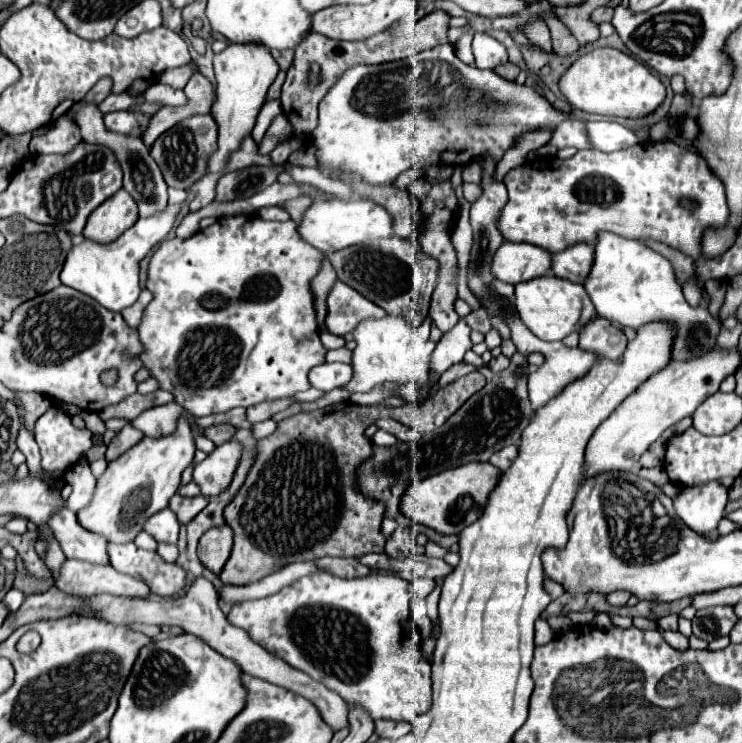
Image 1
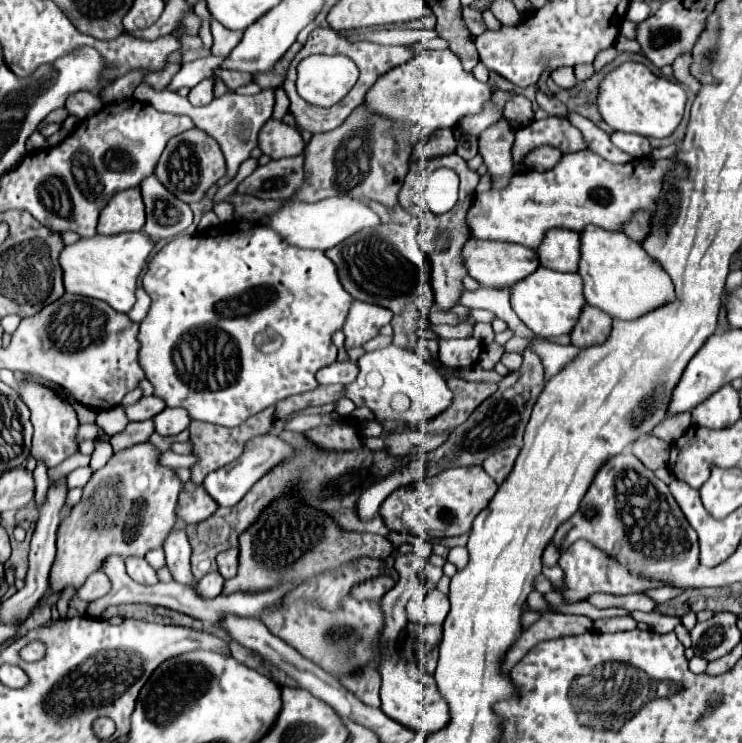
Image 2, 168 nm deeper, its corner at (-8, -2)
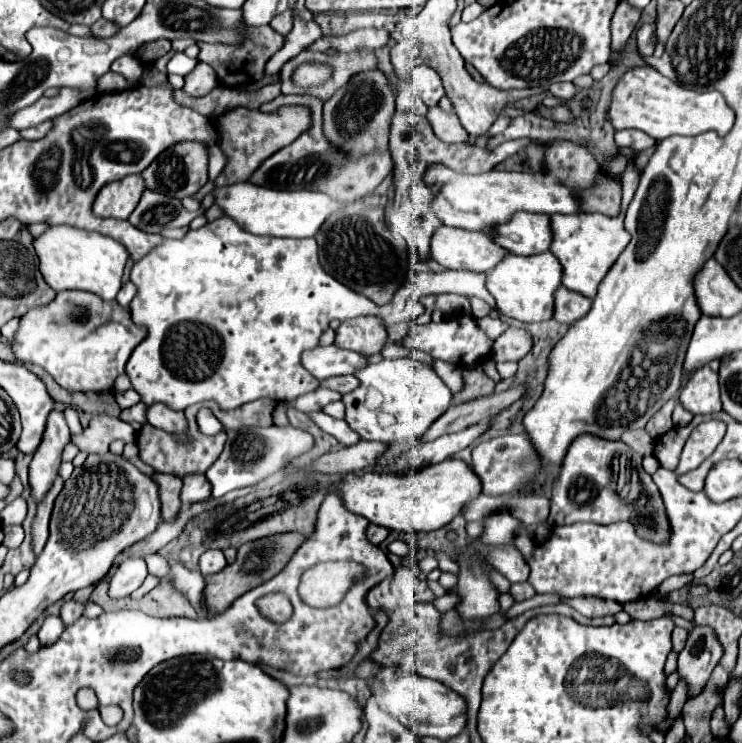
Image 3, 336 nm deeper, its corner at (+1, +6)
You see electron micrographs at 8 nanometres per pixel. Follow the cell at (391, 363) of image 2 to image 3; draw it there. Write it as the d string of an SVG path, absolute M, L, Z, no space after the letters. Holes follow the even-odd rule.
M411 356L395 360L383 358L377 364L367 364L359 368L353 376L359 378L359 386L343 396L343 404L347 408L345 420L363 440L379 440L391 446L387 456L379 458L377 464L391 462L391 458L403 454L411 446L419 446L419 440L425 434L425 430L451 404L451 390L447 388L447 384L435 374L431 366L421 364ZM381 410L393 414L395 422L389 426L381 426L377 418Z

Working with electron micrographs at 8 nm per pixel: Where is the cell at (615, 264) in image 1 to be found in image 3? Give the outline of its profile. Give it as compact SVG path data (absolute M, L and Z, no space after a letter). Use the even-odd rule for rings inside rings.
M585 212L567 214L567 216L555 214L551 216L551 228L555 230L551 252L563 264L563 286L593 300L601 280L629 244L629 234L623 228L623 214L619 214L617 218L607 218L603 214L585 214Z

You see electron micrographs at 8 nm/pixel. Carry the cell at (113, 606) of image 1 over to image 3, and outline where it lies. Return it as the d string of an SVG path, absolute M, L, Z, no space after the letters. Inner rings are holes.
M207 550L201 558L199 558L199 570L203 576L209 576L209 574L215 574L219 570L223 570L227 566L225 562L225 556L221 550Z

